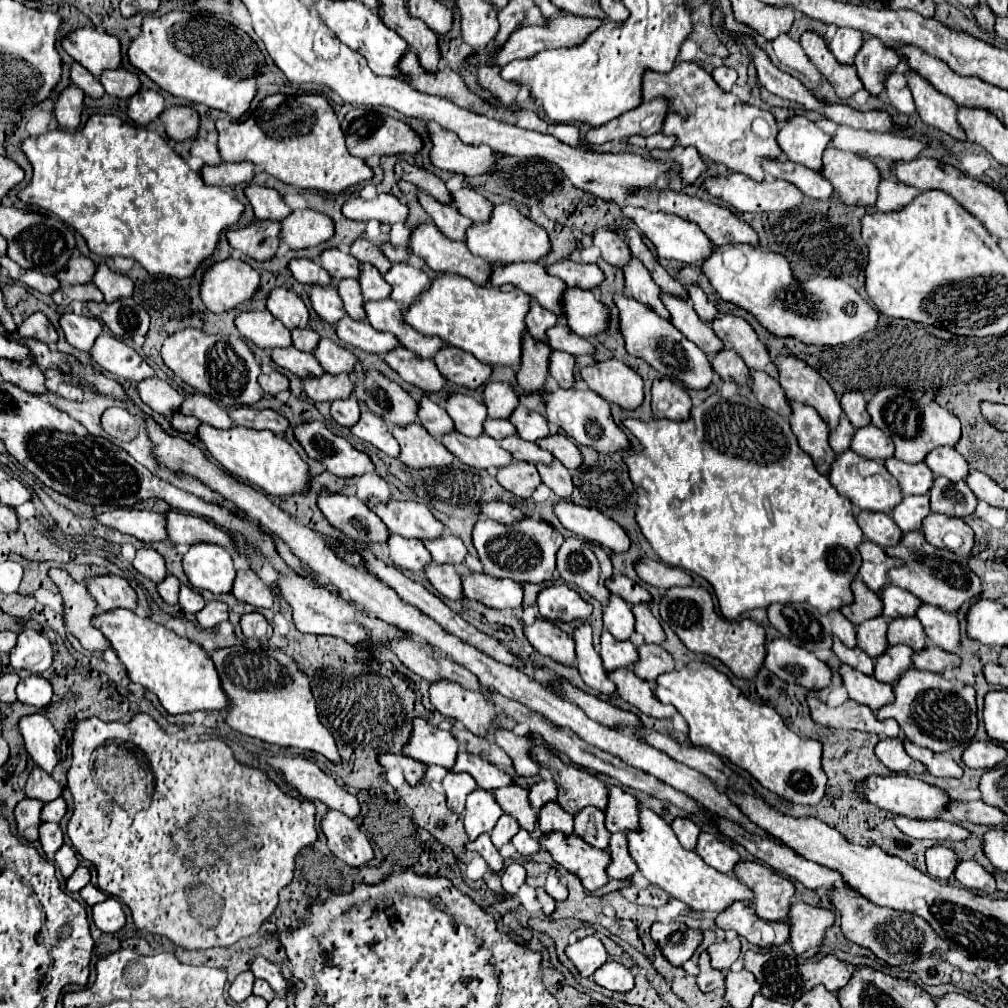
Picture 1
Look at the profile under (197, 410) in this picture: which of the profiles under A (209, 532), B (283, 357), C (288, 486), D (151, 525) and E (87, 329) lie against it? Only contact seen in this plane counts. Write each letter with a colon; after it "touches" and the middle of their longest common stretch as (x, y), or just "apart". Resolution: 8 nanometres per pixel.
A: apart
B: apart
C: touches (216, 427)
D: apart
E: apart

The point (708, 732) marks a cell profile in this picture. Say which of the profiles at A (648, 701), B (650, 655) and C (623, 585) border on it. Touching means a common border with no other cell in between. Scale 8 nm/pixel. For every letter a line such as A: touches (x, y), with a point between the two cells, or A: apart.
A: touches (661, 701)
B: touches (662, 672)
C: apart

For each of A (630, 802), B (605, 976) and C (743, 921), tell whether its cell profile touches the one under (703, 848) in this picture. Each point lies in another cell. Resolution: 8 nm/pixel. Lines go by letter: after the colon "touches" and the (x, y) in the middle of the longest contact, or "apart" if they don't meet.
A: apart
B: apart
C: apart

